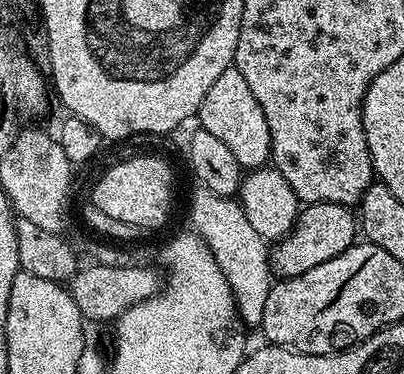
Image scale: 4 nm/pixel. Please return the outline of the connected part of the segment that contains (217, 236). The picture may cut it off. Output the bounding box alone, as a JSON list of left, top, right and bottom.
[189,187,273,326]

